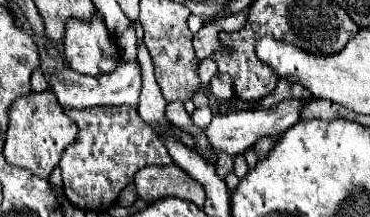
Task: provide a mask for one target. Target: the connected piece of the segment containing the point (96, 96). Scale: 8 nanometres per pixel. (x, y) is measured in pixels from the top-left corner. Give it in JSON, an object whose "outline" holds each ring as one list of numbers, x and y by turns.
{"outline":[[138,60,134,62,118,62,118,68,114,72,102,74,102,76,86,76,80,72,74,72,70,66,62,70,54,70,50,78,50,86,58,98,58,102,64,108,90,108,94,104,128,104,138,106,140,86,142,86,142,72,138,68]]}

